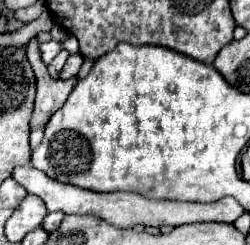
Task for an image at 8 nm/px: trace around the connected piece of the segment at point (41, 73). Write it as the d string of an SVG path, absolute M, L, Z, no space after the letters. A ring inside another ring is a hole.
M32 39L26 47L26 55L28 61L36 73L36 83L38 83L38 91L36 91L36 105L34 105L34 115L30 121L30 145L32 149L38 147L44 127L48 123L48 119L52 117L54 111L58 111L64 101L68 99L70 91L74 89L78 77L72 79L52 79L46 65L42 65L40 59L40 51L38 51L38 41Z

